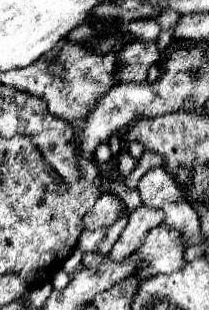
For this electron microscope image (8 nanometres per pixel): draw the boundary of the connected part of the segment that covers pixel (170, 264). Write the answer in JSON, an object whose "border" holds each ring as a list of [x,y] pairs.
{"border":[[[158,226],[150,230],[142,248],[132,254],[134,258],[142,260],[142,270],[136,276],[148,278],[156,274],[170,274],[186,266],[182,240],[182,234],[178,234],[178,230],[172,230],[170,226]]]}

